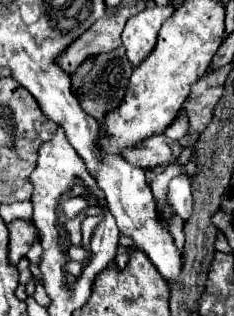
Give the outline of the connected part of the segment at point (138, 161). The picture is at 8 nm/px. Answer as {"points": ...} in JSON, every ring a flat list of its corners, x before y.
{"points":[[150,136,146,144,138,144,138,148,126,148,122,152,124,160,140,168,154,168,166,162,172,162,172,152,164,142,164,136]]}

